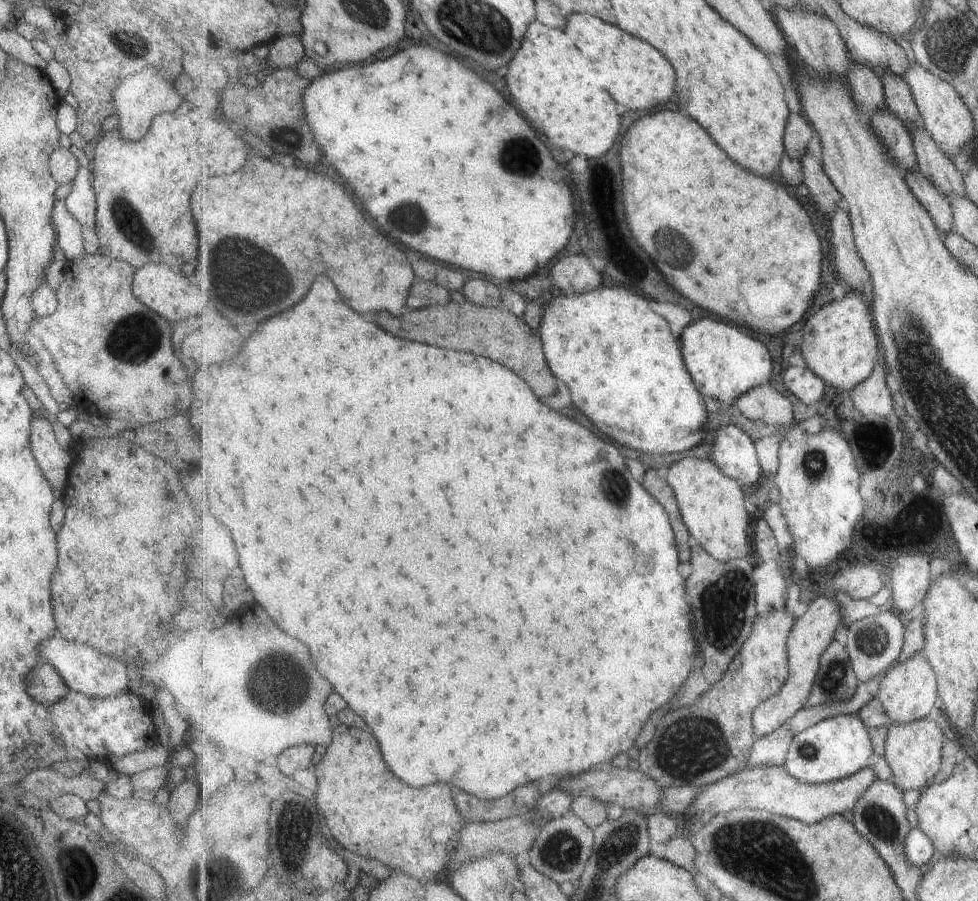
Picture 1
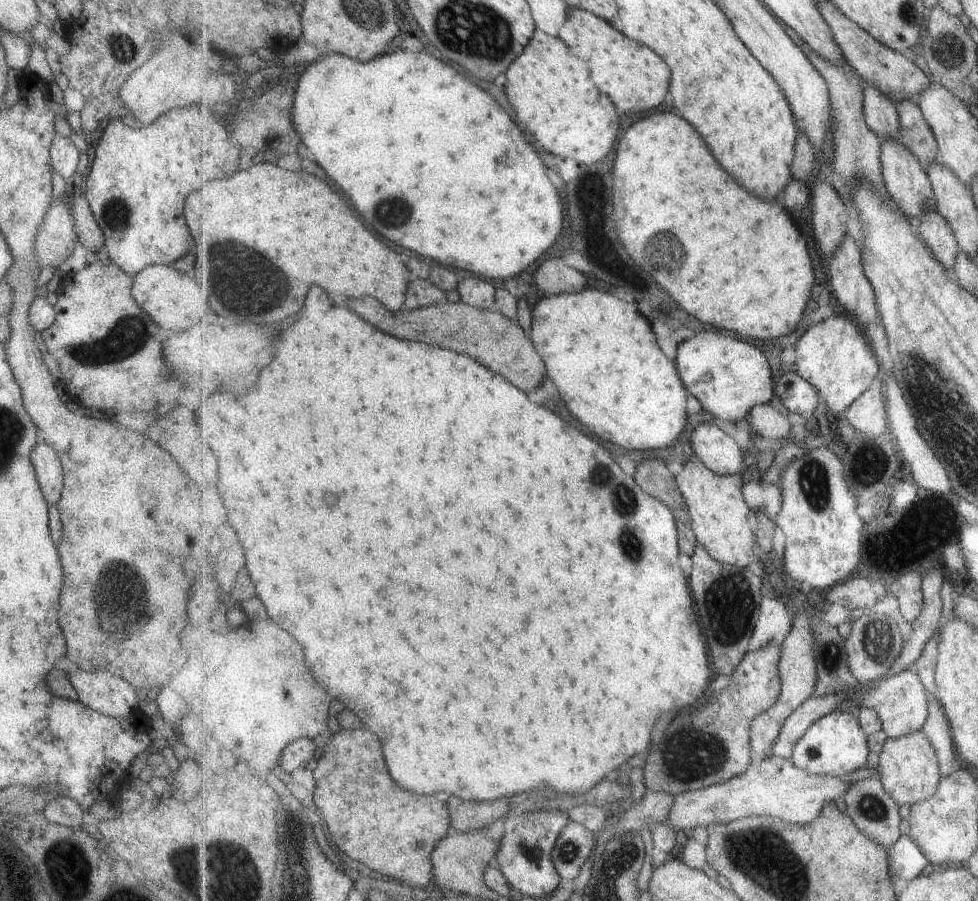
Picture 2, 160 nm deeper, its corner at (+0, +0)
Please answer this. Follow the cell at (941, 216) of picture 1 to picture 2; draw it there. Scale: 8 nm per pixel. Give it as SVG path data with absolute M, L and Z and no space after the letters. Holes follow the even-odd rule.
M937 208L927 211L920 222L918 231L925 244L931 249L933 256L949 272L953 272L961 250L952 226Z

